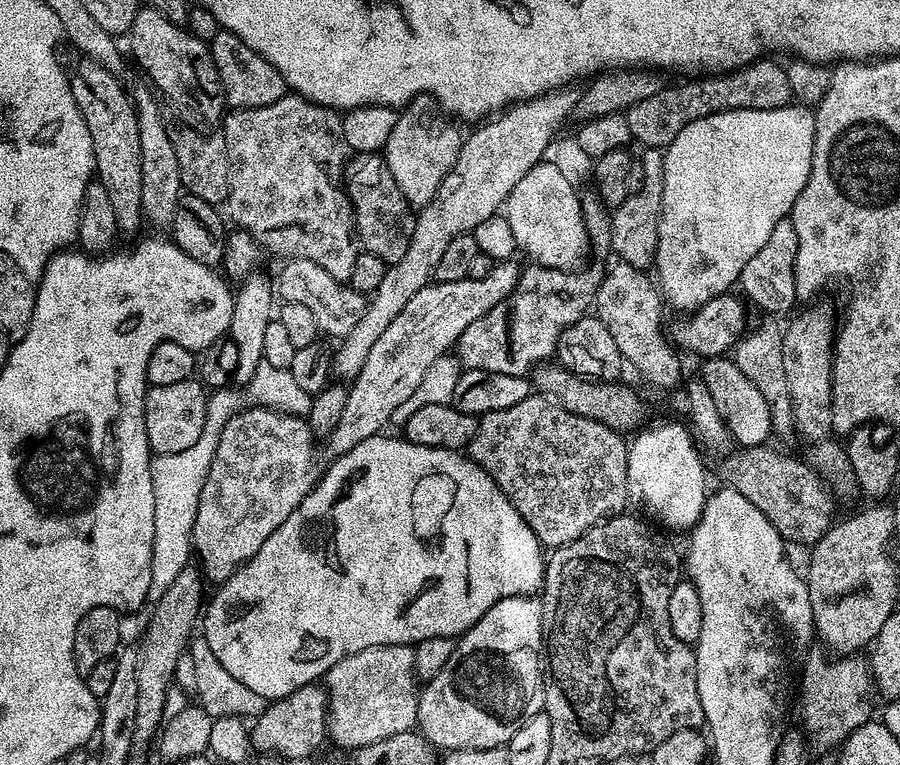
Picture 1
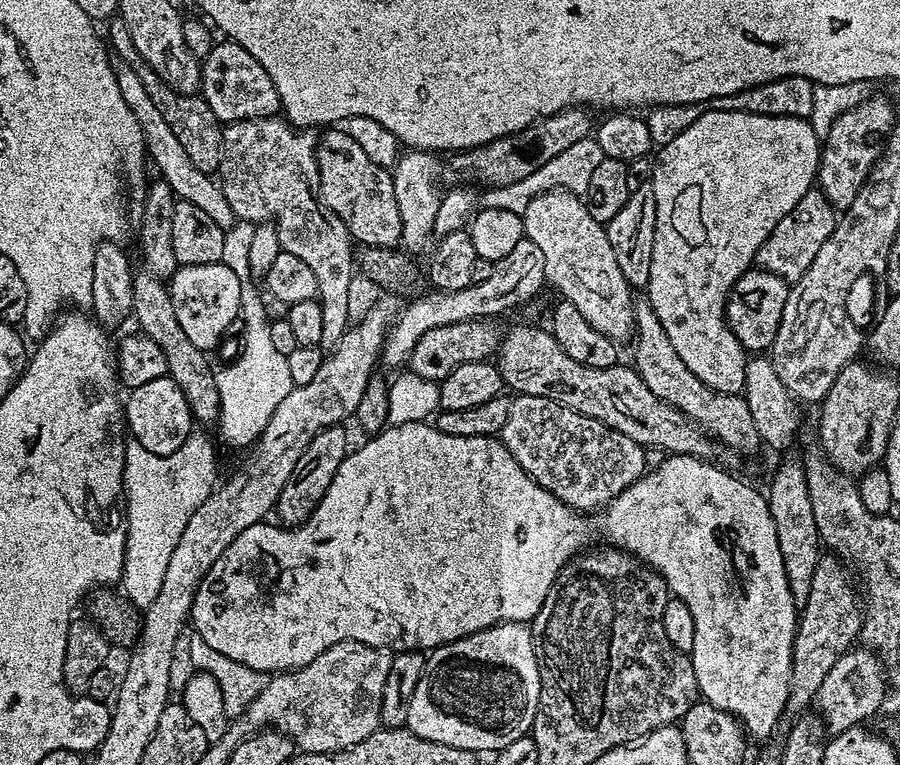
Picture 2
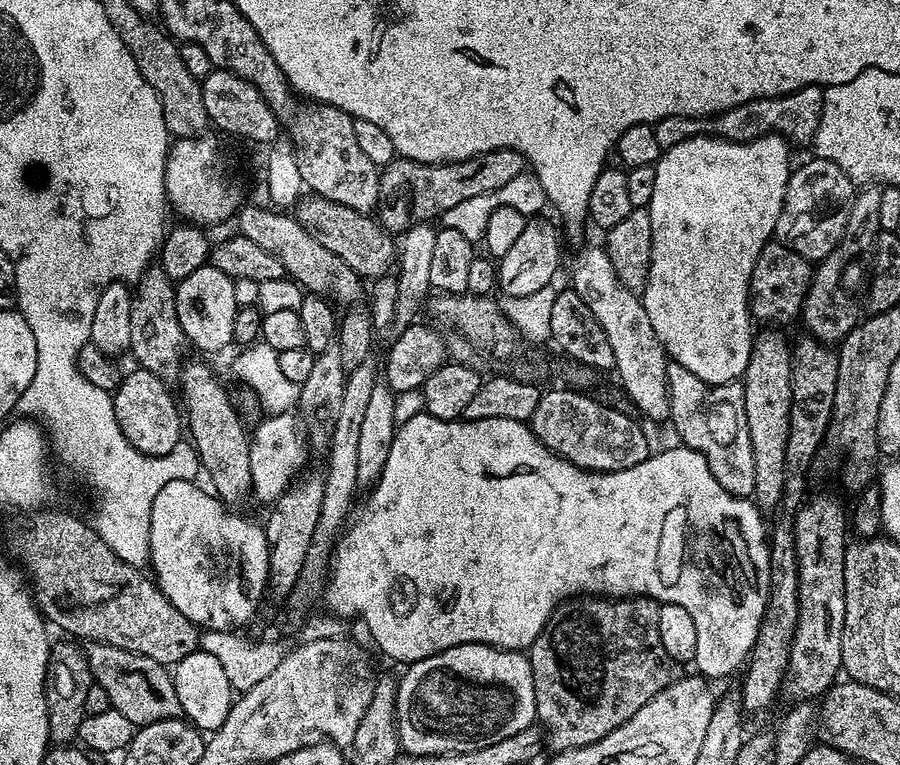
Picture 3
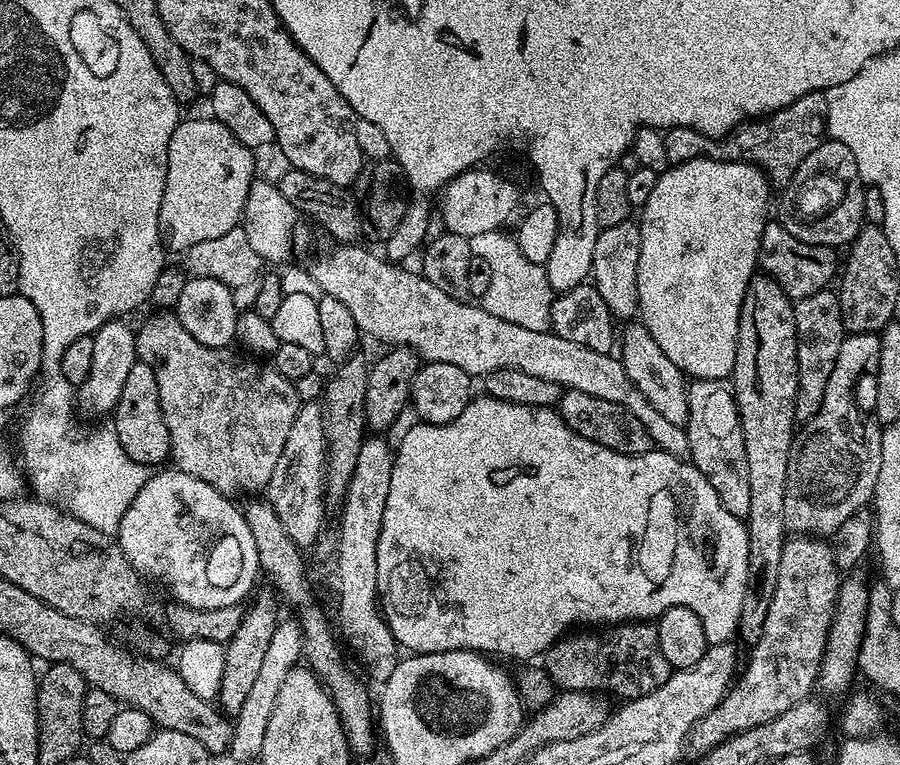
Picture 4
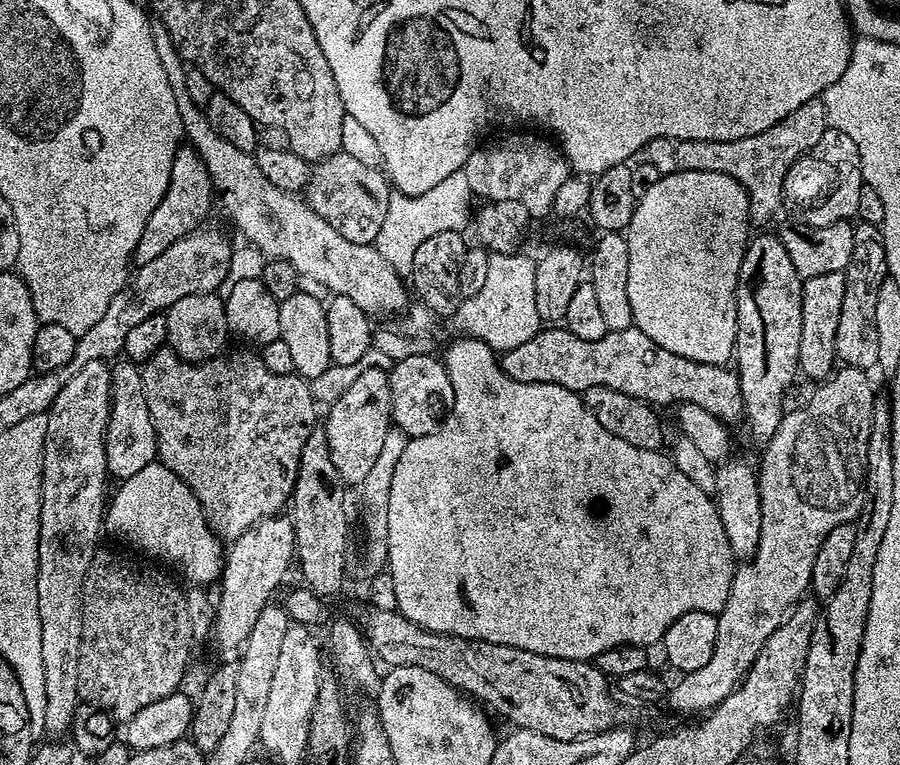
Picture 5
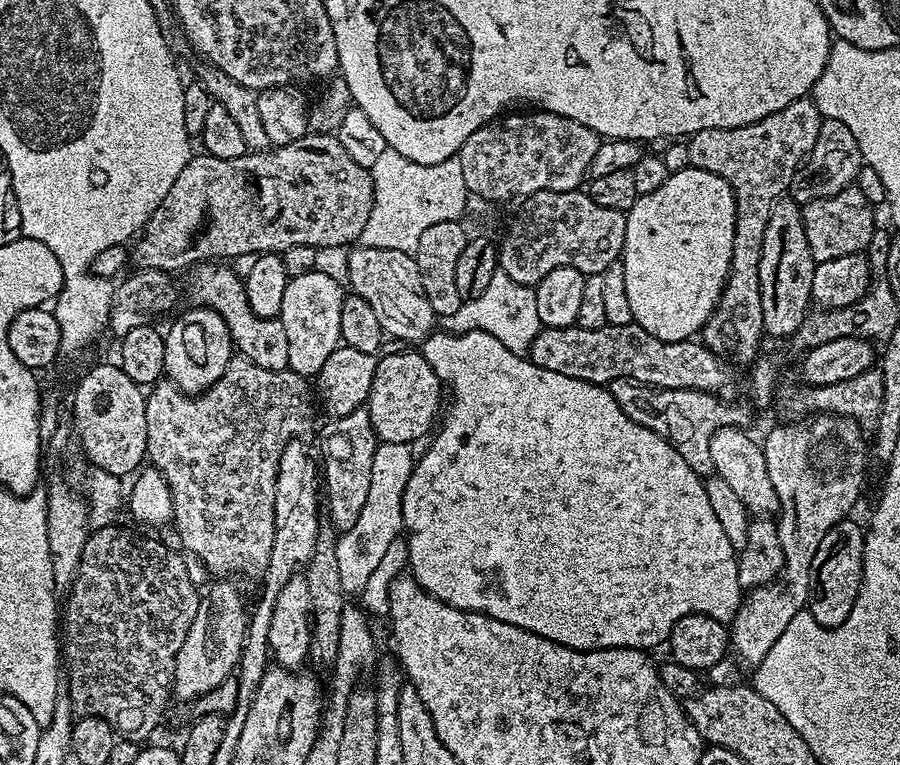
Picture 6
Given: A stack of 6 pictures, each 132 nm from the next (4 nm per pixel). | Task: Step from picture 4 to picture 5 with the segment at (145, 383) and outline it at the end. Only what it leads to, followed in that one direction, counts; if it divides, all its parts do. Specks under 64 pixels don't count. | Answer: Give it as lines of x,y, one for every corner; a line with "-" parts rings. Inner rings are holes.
127,358
111,365
112,370
112,409
108,419
108,429
104,445
106,446
106,462
108,476
117,480
125,480
142,466
153,463
157,459
156,431
150,418
150,406
146,406
146,390
140,377
141,365
-
120,363
121,364
116,364

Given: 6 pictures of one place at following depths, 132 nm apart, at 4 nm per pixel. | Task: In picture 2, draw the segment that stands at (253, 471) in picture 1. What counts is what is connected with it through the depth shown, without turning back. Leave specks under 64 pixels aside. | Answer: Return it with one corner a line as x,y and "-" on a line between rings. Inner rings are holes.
524,239
518,242
518,246
514,246
514,250
510,250
510,254
506,254
506,258
495,261
490,278
486,278
486,282
481,284
472,283
470,287
463,288
457,292
441,292
439,290
429,291
429,296
424,296
421,300
416,300
412,305
405,307
403,311
397,315
392,327
389,329
386,341
382,351
382,364
388,368
403,369
408,363
410,354
414,350
414,346
418,346
418,338
422,338
422,334
426,334
426,330
434,330
436,326
450,326
457,324
463,320
478,320
481,318
496,318
499,312
508,312
511,308
516,308
519,304
524,304
527,300
532,300
540,292
540,287
545,287
544,279
544,259
542,258
542,250
538,250
538,246
534,246
534,242

